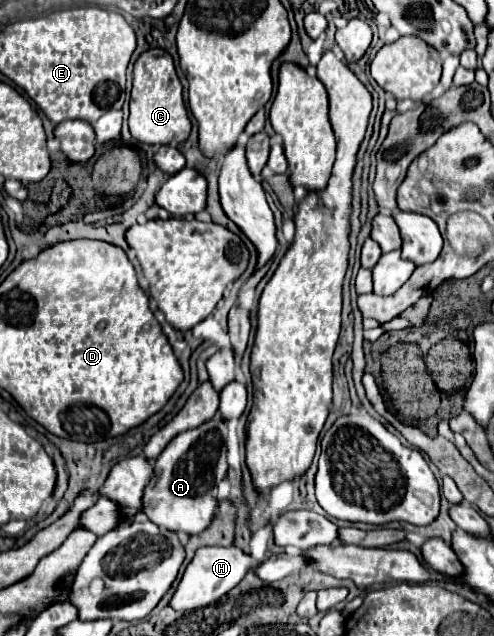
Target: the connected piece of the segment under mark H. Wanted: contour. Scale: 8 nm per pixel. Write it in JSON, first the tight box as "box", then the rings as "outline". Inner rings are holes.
{"box":[171,547,261,611],"outline":[[[203,547],[195,553],[193,561],[187,565],[183,579],[171,599],[171,607],[177,611],[193,611],[197,607],[205,607],[217,599],[221,599],[227,591],[237,587],[237,583],[249,573],[255,571],[261,561],[253,559],[249,553],[237,547]]]}

